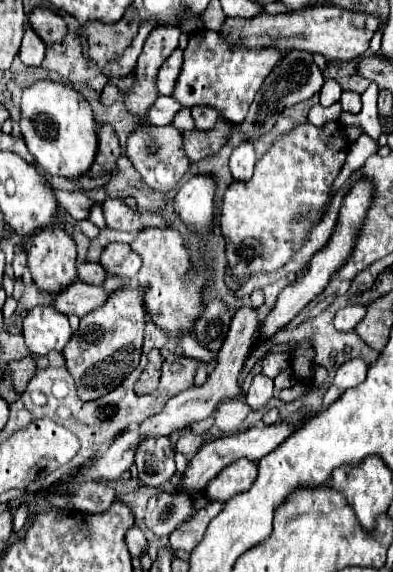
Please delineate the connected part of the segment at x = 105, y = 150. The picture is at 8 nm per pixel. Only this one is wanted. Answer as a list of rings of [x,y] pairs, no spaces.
[[[104,124],[98,128],[98,152],[94,158],[94,164],[86,172],[88,176],[102,176],[116,168],[116,160],[120,158],[120,144],[118,136],[112,130],[112,126]]]

